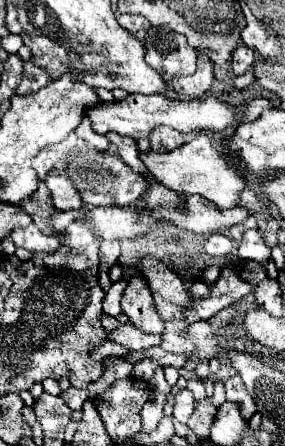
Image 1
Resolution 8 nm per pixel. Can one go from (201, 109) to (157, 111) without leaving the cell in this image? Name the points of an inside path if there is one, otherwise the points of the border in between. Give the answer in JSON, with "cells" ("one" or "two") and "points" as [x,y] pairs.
{"cells":"one","points":[[161,115]]}

